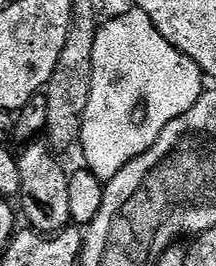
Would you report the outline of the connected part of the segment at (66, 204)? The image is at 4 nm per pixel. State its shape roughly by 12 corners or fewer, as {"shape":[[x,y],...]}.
{"shape":[[32,139],[16,157],[18,209],[35,232],[72,225],[69,170]]}

